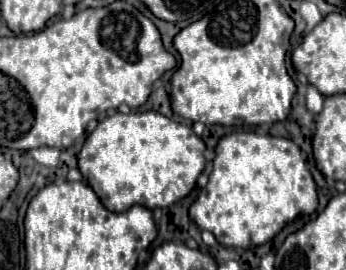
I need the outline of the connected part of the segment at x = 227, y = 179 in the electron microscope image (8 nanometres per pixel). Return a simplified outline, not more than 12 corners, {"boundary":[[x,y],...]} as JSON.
{"boundary":[[287,138],[219,140],[189,216],[219,244],[269,242],[317,186]]}

